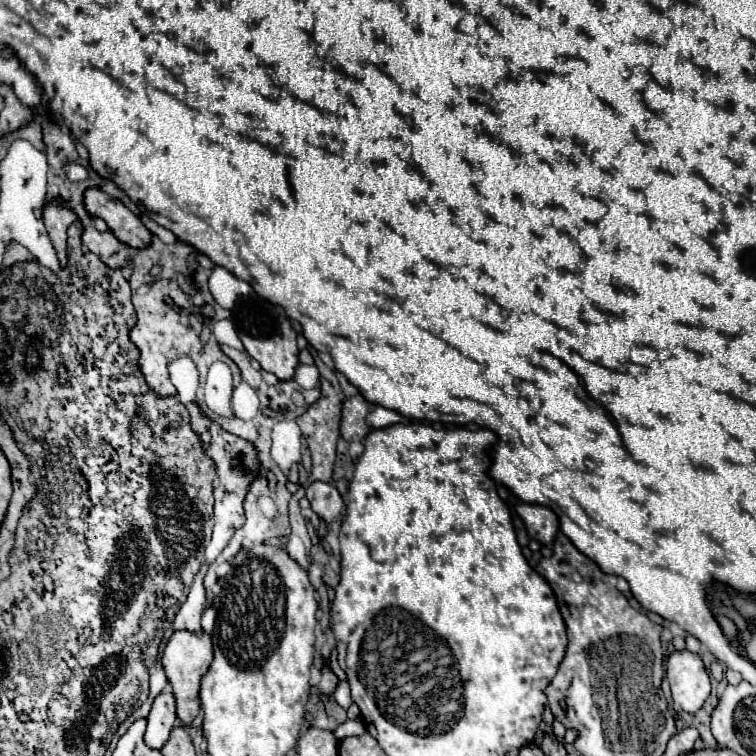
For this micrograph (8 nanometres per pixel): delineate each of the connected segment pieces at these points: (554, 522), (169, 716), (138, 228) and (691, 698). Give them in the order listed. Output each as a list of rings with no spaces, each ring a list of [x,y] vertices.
[[[520,503],[516,507],[516,513],[524,521],[526,531],[532,539],[536,539],[540,543],[552,543],[554,541],[554,535],[558,531],[558,517],[550,507]]]
[[[170,691],[160,693],[154,699],[146,721],[148,721],[148,729],[144,733],[144,741],[146,741],[146,745],[150,745],[150,749],[160,751],[162,745],[170,739],[170,729],[174,729],[174,725],[178,723],[174,695]]]
[[[90,187],[84,191],[84,209],[92,217],[104,219],[118,241],[138,249],[150,243],[150,231],[142,225],[138,215],[134,215],[126,205],[122,205],[120,199],[110,197],[102,189]]]
[[[688,649],[672,651],[666,663],[672,699],[678,709],[696,713],[710,695],[710,673],[698,653]]]

